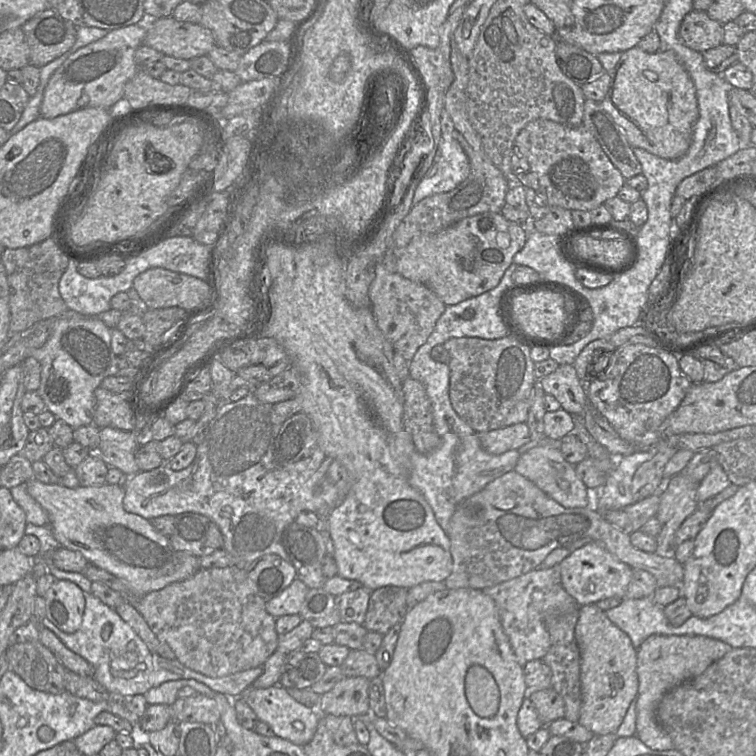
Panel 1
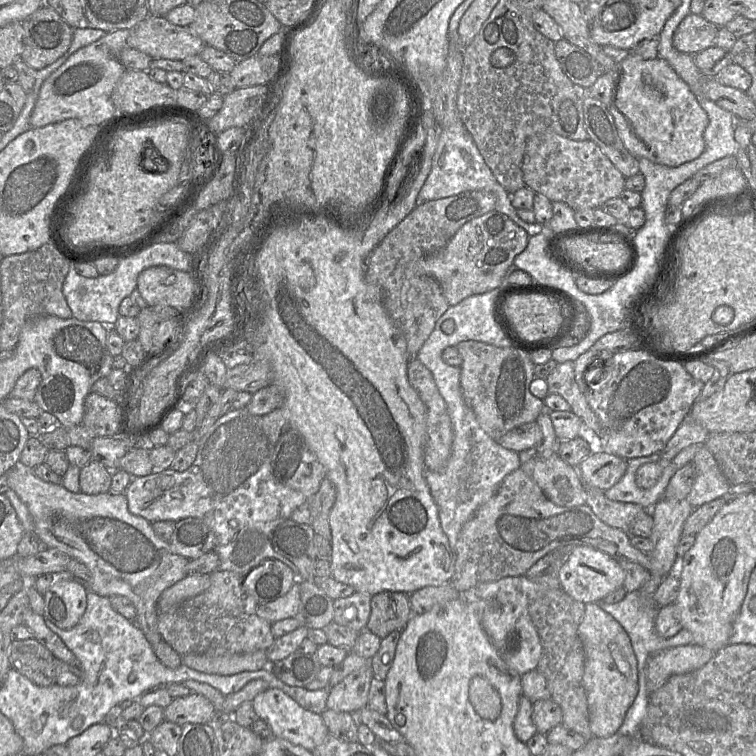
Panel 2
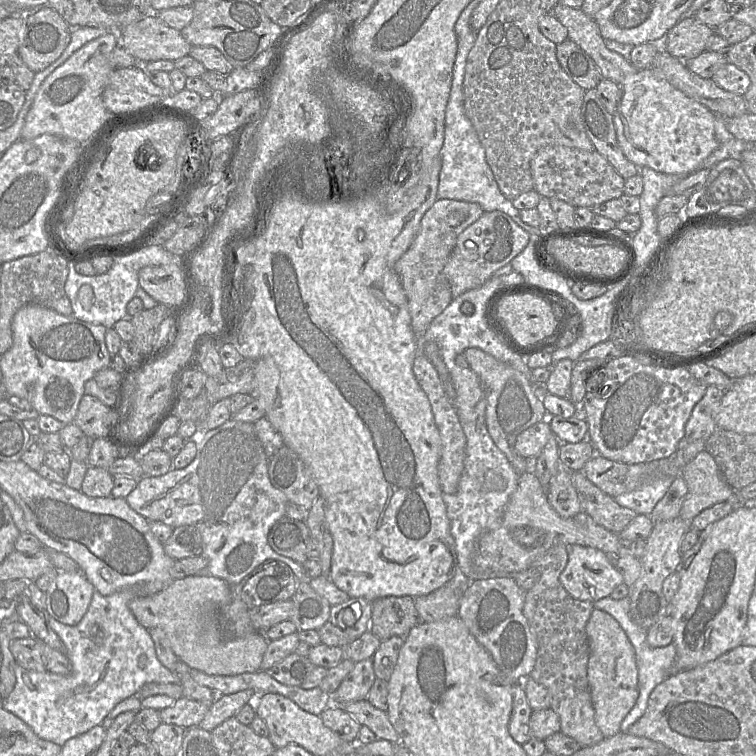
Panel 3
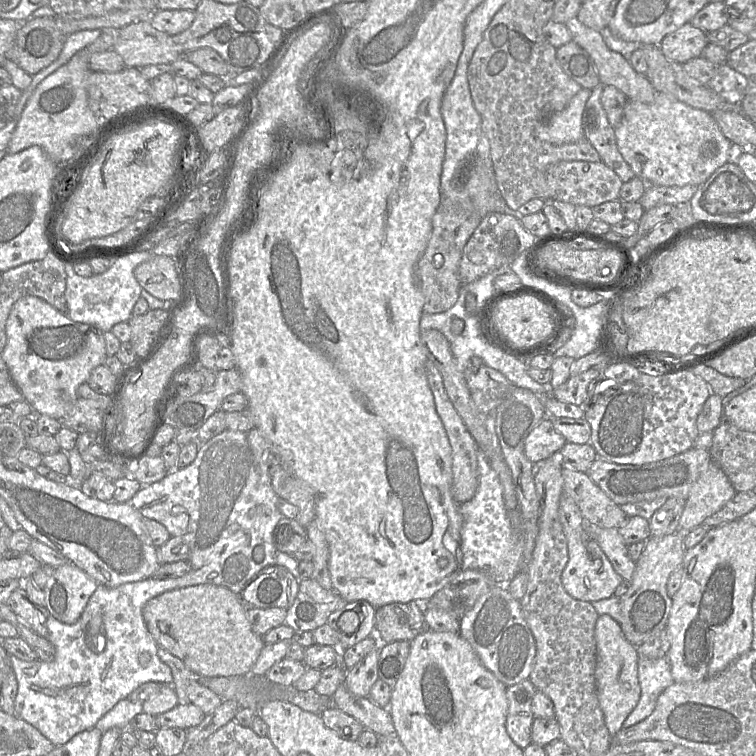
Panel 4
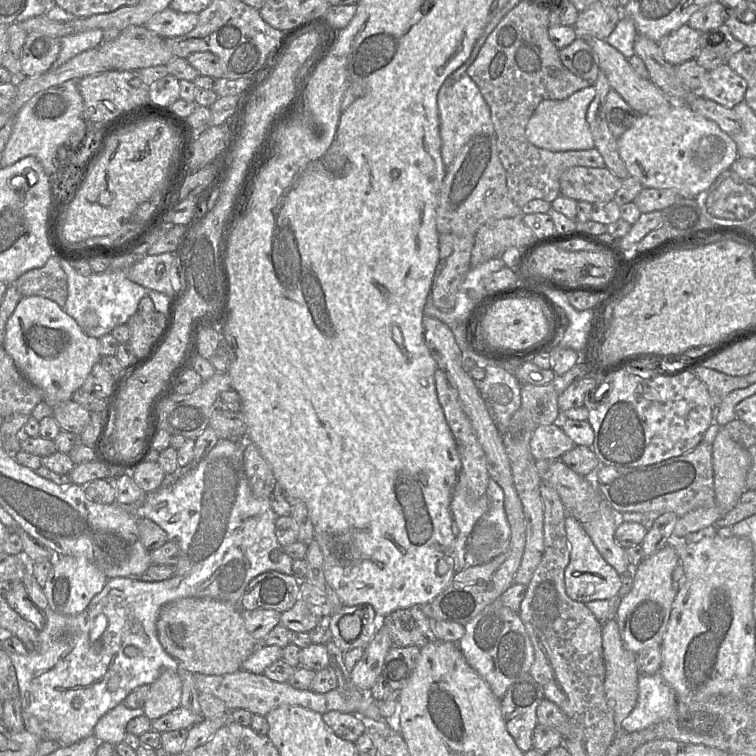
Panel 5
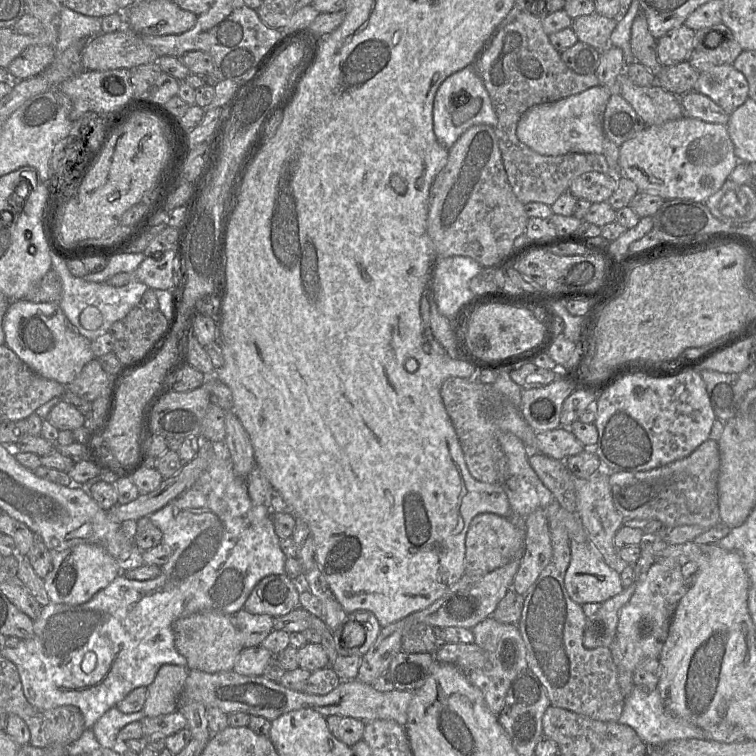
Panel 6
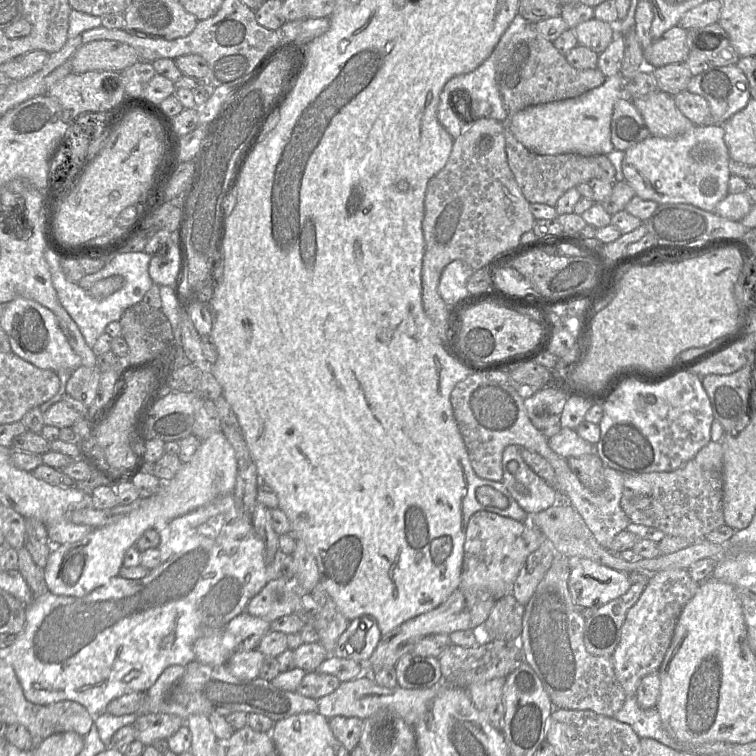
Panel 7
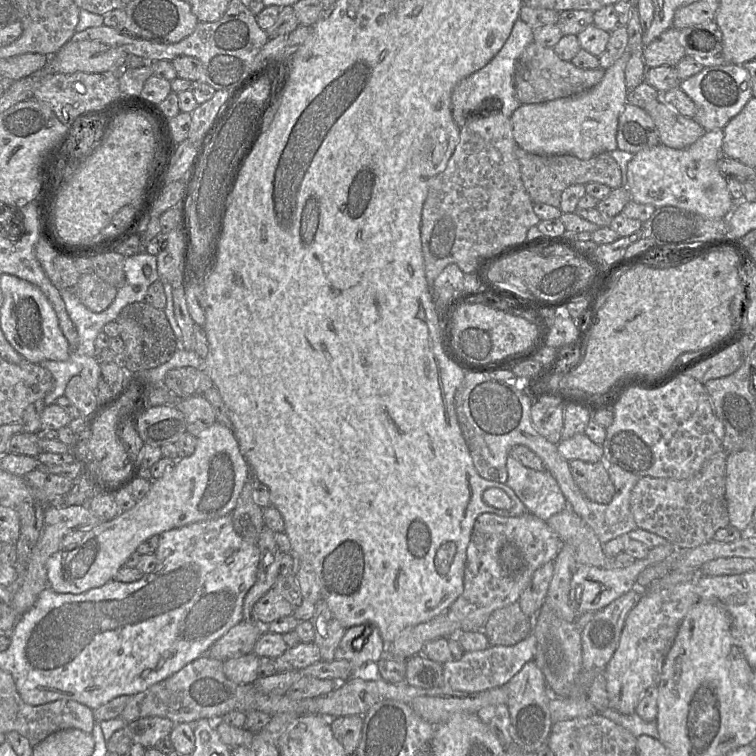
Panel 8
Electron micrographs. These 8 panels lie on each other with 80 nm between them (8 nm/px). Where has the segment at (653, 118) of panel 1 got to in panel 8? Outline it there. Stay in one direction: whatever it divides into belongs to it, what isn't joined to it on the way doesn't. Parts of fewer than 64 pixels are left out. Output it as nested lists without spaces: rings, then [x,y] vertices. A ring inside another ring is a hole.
[[[723,129],[706,131],[696,142],[683,149],[659,144],[634,154],[627,165],[627,188],[630,198],[639,204],[651,204],[656,208],[675,206],[695,212],[706,218],[727,218],[733,211],[733,198],[727,189],[728,179],[720,173],[717,162],[725,156],[722,151]]]

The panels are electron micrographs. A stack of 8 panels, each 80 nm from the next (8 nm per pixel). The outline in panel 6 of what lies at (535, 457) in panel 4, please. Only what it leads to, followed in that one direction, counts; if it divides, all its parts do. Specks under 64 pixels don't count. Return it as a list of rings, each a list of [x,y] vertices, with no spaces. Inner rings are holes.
[[[558,427],[536,434],[536,450],[555,460],[564,461],[577,455],[585,446],[575,437],[569,428]]]

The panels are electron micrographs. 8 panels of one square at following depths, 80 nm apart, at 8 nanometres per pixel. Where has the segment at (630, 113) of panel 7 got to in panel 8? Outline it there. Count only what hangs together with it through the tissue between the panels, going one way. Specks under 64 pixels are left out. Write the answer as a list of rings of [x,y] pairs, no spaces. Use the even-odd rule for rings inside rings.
[[[627,103],[618,119],[617,148],[633,154],[660,144],[651,116],[638,106]]]

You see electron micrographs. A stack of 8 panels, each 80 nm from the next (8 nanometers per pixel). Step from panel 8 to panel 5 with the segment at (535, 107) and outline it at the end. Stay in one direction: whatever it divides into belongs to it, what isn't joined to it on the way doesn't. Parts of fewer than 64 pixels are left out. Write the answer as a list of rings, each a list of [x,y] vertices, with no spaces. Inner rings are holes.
[[[594,85],[583,88],[566,99],[543,100],[535,109],[527,126],[526,137],[537,147],[551,151],[587,150],[595,147],[586,120],[588,107],[595,97]]]

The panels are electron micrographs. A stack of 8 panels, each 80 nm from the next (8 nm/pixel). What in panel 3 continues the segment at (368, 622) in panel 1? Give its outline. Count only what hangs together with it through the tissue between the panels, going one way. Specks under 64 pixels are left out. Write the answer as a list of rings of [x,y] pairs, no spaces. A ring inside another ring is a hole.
[[[387,596],[371,602],[372,614],[369,631],[380,641],[391,637],[406,637],[421,620],[411,596]]]

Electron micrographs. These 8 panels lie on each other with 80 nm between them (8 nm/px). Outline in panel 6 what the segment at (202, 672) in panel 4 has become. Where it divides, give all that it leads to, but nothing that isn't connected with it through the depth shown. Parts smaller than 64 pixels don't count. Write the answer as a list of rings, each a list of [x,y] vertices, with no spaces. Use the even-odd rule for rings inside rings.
[[[199,612],[180,618],[174,622],[173,631],[175,647],[186,658],[186,667],[189,670],[207,673],[231,671],[238,655],[244,649],[233,616],[220,612]]]

